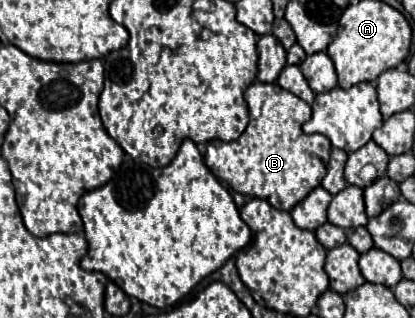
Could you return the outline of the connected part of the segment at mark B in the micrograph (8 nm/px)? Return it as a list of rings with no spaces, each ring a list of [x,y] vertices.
[[[253,83],[245,91],[245,101],[249,105],[249,125],[243,131],[243,135],[237,141],[209,141],[207,151],[205,151],[205,165],[209,171],[219,181],[225,181],[233,191],[249,195],[249,197],[259,197],[269,201],[273,207],[291,211],[305,195],[309,195],[315,187],[321,185],[327,163],[329,163],[329,153],[331,153],[331,143],[325,135],[305,135],[301,125],[311,117],[311,107],[299,99],[297,95],[281,89],[277,83]]]

